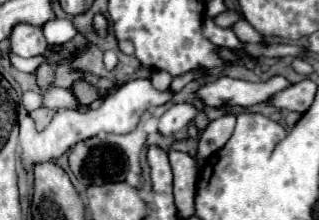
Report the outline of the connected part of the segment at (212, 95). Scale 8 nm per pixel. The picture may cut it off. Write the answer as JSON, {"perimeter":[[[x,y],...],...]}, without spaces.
{"perimeter":[[[275,75],[267,81],[249,83],[239,81],[231,77],[219,77],[215,81],[209,81],[205,87],[197,91],[197,95],[205,101],[207,107],[221,107],[221,105],[239,105],[239,107],[251,107],[257,103],[267,103],[275,93],[287,89],[291,85],[289,79]]]}

